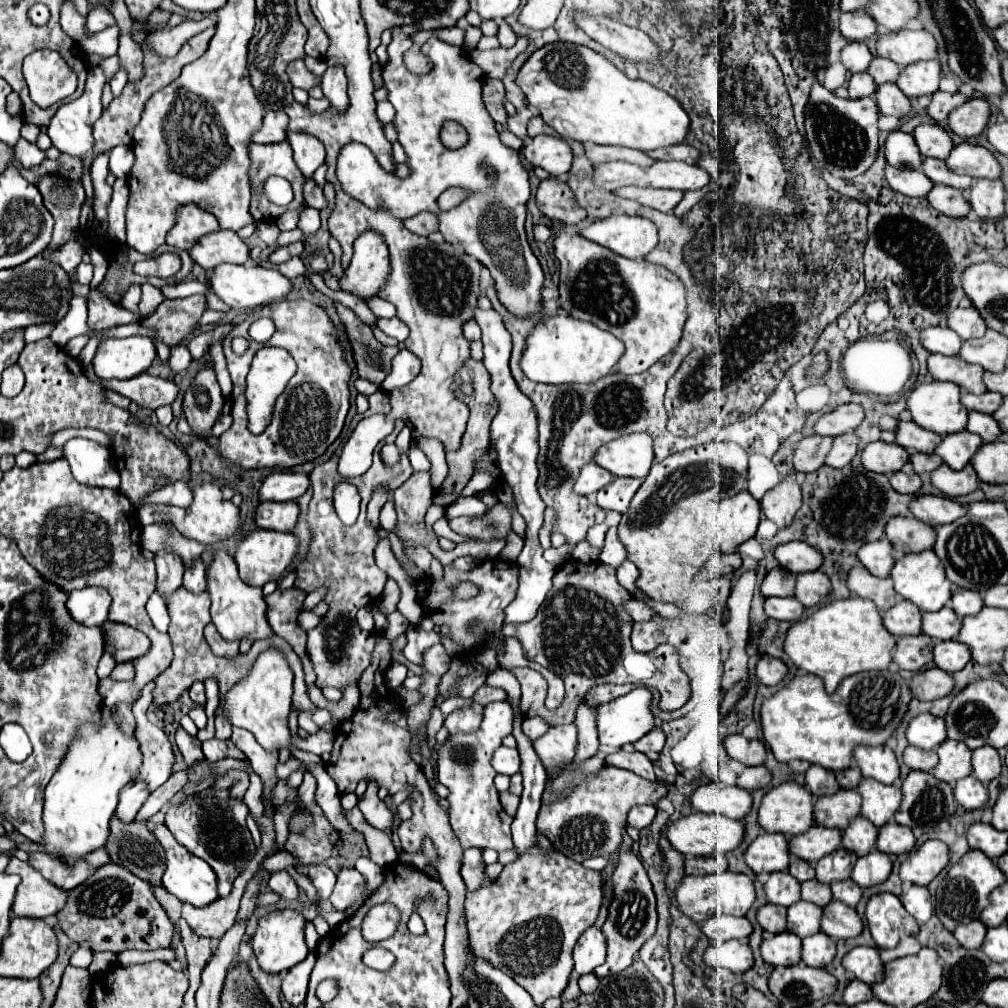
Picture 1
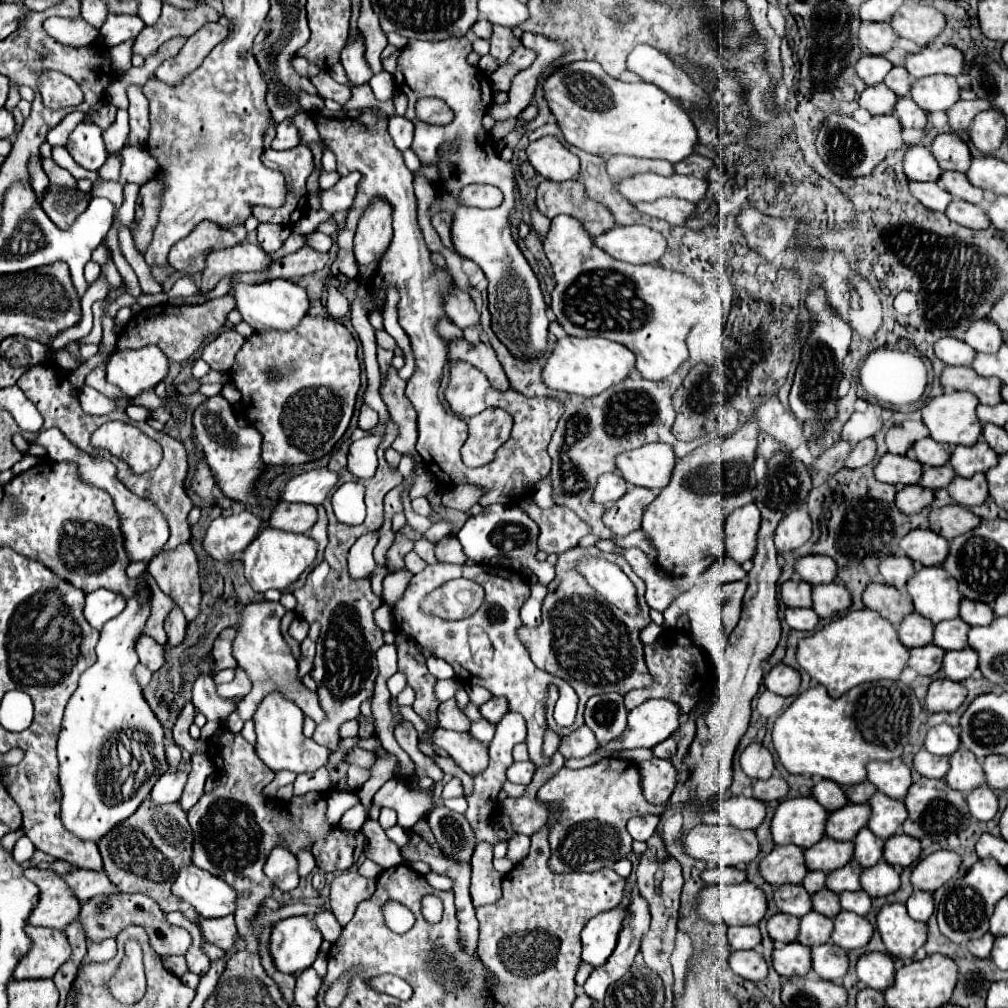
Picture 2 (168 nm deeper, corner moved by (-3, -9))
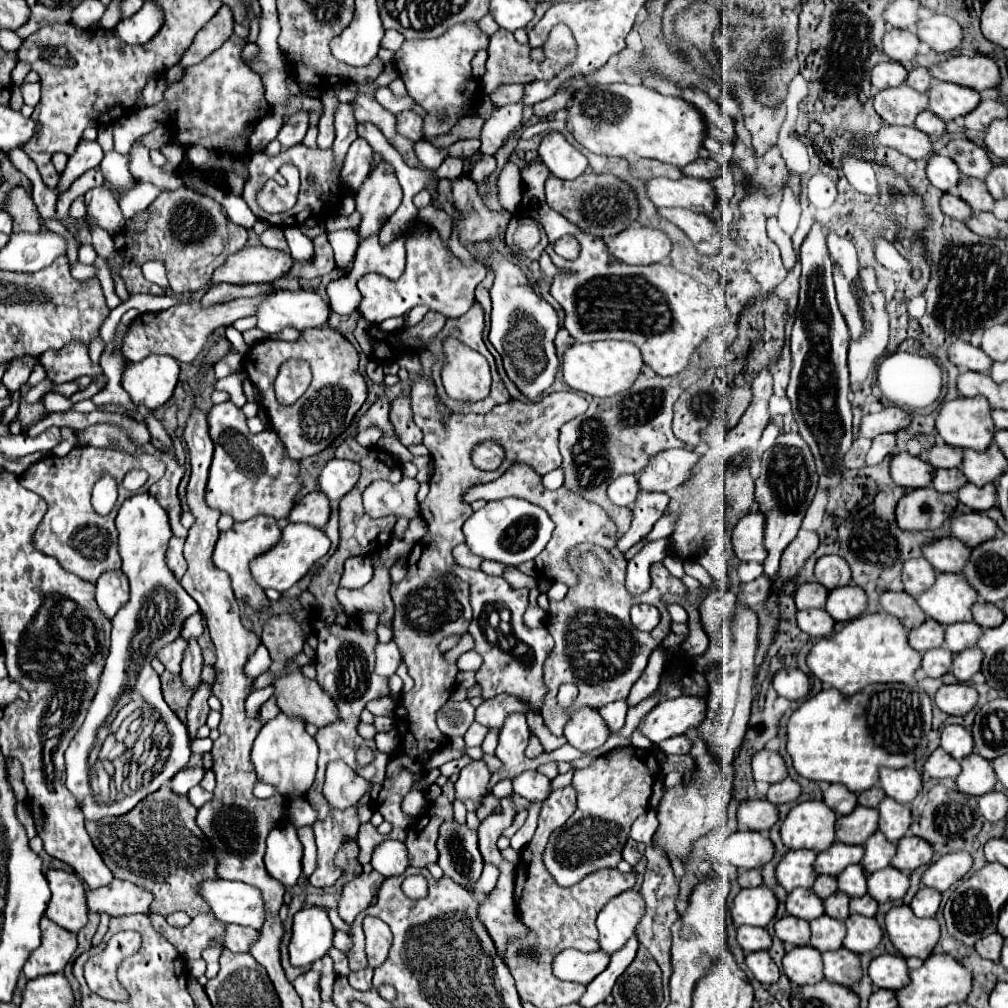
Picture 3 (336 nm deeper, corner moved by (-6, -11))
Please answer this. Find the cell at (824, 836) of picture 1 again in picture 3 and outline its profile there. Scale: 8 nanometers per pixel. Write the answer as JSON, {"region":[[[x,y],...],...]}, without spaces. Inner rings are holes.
{"region":[[[836,841],[830,849],[818,853],[814,869],[816,873],[826,873],[826,875],[840,875],[848,865],[860,863],[864,857],[864,847],[862,845],[844,845]]]}

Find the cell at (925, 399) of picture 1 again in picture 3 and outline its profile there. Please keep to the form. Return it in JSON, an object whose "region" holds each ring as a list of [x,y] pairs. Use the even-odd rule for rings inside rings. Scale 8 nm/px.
{"region":[[[982,395],[946,401],[938,413],[936,429],[946,443],[974,451],[986,451],[996,433],[990,405]]]}

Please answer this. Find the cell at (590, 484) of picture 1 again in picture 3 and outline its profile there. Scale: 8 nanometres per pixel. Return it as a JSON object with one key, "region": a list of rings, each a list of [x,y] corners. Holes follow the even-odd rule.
{"region":[[[622,475],[618,479],[614,479],[608,487],[608,497],[612,503],[616,505],[624,505],[624,507],[632,507],[638,495],[638,479],[634,475]]]}

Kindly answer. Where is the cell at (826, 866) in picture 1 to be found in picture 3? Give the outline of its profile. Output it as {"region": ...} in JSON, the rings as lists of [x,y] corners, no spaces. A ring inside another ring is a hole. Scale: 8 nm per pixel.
{"region":[[[850,865],[838,875],[838,889],[850,897],[862,897],[866,893],[866,871],[862,865]]]}

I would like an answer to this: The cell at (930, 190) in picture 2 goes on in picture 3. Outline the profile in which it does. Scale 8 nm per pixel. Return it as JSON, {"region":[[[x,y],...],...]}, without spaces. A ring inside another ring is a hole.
{"region":[[[944,193],[944,197],[940,199],[940,207],[946,215],[966,223],[968,217],[974,217],[974,209],[970,205],[966,205],[966,201],[962,201],[960,197],[956,195],[950,195],[950,193]]]}

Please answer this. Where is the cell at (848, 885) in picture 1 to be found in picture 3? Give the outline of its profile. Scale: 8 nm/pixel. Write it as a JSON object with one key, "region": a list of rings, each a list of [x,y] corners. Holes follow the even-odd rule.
{"region":[[[864,895],[864,897],[854,897],[850,901],[850,911],[852,913],[860,913],[864,917],[874,917],[876,915],[876,909],[878,909],[878,903],[870,897],[870,895]]]}

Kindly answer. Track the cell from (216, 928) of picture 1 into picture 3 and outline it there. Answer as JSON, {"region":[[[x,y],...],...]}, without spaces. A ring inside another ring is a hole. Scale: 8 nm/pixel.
{"region":[[[226,925],[226,935],[224,935],[224,947],[230,951],[248,951],[250,945],[258,939],[258,931],[242,925]]]}

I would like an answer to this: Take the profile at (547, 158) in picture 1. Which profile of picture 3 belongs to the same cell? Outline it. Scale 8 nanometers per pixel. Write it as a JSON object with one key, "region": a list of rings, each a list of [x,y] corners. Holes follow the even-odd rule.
{"region":[[[548,133],[544,135],[538,155],[542,163],[550,169],[550,173],[558,179],[576,179],[588,167],[588,159],[572,147],[562,133]]]}

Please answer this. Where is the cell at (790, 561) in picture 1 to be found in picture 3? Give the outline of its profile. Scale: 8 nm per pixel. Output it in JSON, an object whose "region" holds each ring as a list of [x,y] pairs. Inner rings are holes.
{"region":[[[826,555],[818,559],[814,575],[826,589],[844,587],[850,583],[850,567],[846,565],[846,561],[842,561],[842,557],[834,557],[834,555]]]}

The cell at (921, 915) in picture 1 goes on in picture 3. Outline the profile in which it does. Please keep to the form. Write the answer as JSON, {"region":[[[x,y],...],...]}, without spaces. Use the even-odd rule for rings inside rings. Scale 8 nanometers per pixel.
{"region":[[[920,887],[920,891],[914,895],[910,903],[914,915],[918,917],[934,917],[940,907],[940,893],[930,887]]]}

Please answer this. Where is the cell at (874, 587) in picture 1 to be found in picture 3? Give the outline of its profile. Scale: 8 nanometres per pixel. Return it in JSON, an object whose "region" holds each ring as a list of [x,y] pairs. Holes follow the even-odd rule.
{"region":[[[884,591],[880,597],[880,605],[886,613],[896,615],[902,621],[902,625],[906,627],[906,631],[912,631],[926,621],[926,615],[918,607],[916,599],[904,591],[900,591],[900,593]]]}

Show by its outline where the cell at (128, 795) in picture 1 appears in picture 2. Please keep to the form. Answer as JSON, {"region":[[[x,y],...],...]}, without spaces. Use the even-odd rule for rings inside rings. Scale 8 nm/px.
{"region":[[[175,771],[175,773],[161,775],[159,781],[155,783],[155,787],[149,793],[151,803],[155,803],[155,805],[175,803],[181,797],[185,781],[187,781],[187,773],[185,771]]]}

